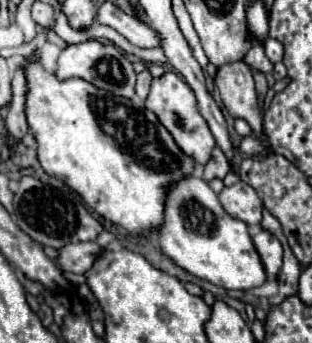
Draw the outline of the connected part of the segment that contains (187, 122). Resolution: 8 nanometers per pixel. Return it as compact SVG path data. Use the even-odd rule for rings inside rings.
M166 72L164 76L152 80L152 86L144 104L146 108L150 108L150 112L158 116L160 124L174 136L174 142L178 144L178 148L182 148L182 152L186 152L186 156L190 156L196 166L206 166L216 142L206 126L206 120L196 110L196 98L194 98L194 92L188 88L188 84L178 74Z

